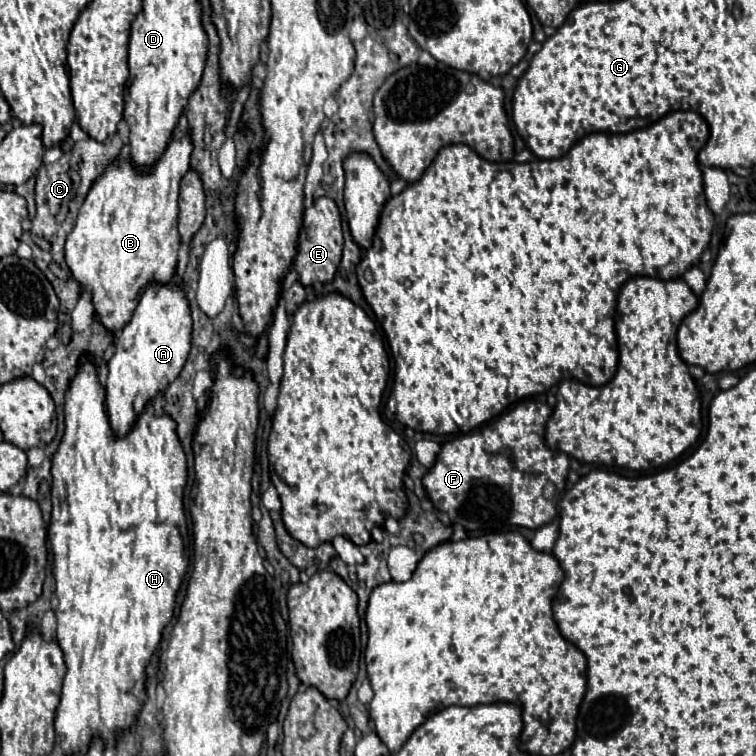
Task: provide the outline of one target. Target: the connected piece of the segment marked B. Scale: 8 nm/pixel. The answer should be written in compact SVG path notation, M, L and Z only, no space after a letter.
M187 134L181 140L171 140L169 148L157 160L149 174L137 174L135 166L127 160L121 168L111 164L107 172L91 186L81 210L79 218L67 236L65 242L65 262L77 278L77 284L83 290L91 290L91 302L95 306L95 316L101 318L101 324L109 334L119 334L141 298L141 294L151 286L159 284L165 286L175 276L177 254L179 254L179 232L177 232L177 196L179 196L179 182L189 172L189 156L193 144Z

